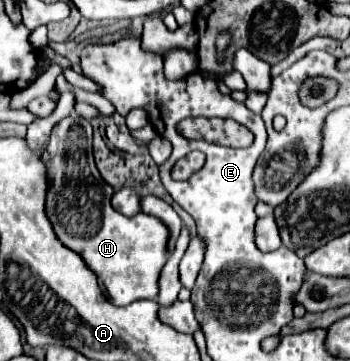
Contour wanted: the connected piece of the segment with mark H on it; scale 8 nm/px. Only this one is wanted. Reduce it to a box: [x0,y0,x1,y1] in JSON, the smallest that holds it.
[47,113,169,305]

